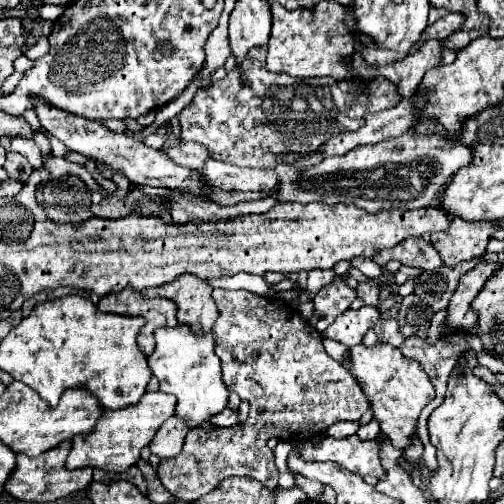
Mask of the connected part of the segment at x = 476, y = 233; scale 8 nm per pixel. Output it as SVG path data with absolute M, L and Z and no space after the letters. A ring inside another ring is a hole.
M452 218L448 232L436 232L430 236L442 262L450 268L464 260L478 258L486 252L490 236L496 232L492 222L466 222Z

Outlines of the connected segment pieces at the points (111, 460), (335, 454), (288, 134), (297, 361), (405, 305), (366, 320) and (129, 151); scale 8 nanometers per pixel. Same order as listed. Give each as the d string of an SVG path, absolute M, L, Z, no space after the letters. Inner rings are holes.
M158 390L158 392L146 392L138 404L128 406L124 410L102 412L90 434L72 438L72 452L68 456L66 468L76 470L90 466L106 472L126 472L140 460L140 450L152 442L158 428L170 416L174 416L174 408L176 408L176 396Z
M356 434L346 438L322 438L320 444L302 442L298 444L300 458L306 462L336 462L344 468L348 468L352 474L358 476L384 476L384 470L380 466L378 458L378 440L364 442Z
M252 48L252 52L248 52L244 64L240 64L240 68L234 68L224 80L220 82L214 82L210 84L206 90L198 90L194 100L178 114L178 122L182 126L182 134L180 134L180 140L182 142L200 142L214 160L220 160L220 162L226 162L226 164L234 164L234 166L248 166L248 168L260 168L260 170L270 170L270 168L276 168L276 164L282 164L284 162L284 156L286 154L298 154L298 156L306 156L306 154L312 154L316 152L322 144L326 144L334 134L342 134L342 132L356 132L358 128L364 126L364 116L366 114L376 114L376 112L382 112L382 110L388 110L388 108L394 108L402 98L400 94L396 92L396 86L388 80L372 80L366 84L360 84L356 80L334 80L334 78L292 78L288 74L274 74L274 72L268 72L264 68L266 64L268 49L264 48Z
M220 288L214 290L214 302L220 316L212 334L222 362L222 380L230 392L248 400L250 414L246 422L230 428L190 430L180 456L160 462L158 478L162 486L184 502L198 500L228 476L250 476L274 490L278 486L278 470L273 451L266 446L270 438L300 442L336 422L358 422L370 408L354 376L326 354L322 334L288 302L262 298L246 290L232 292Z
M410 294L402 298L402 304L400 304L400 312L398 312L400 332L404 336L426 338L432 316L434 316L434 310L428 304L424 304L422 298L418 298L416 294Z
M362 306L358 310L348 310L344 316L338 316L332 326L324 332L324 338L346 344L348 348L362 342L364 334L378 322L380 312L376 306Z
M38 100L34 104L36 116L40 120L40 124L48 130L48 134L52 134L54 138L58 138L64 146L68 146L70 150L92 158L100 164L106 164L112 170L122 172L132 184L136 186L160 186L160 188L188 188L194 194L200 192L200 188L204 188L206 184L196 184L196 180L192 180L192 170L174 164L162 150L152 150L148 148L136 134L124 132L124 134L116 134L110 132L104 124L94 122L94 120L86 120L82 116L64 112L60 108L54 108L52 104Z

